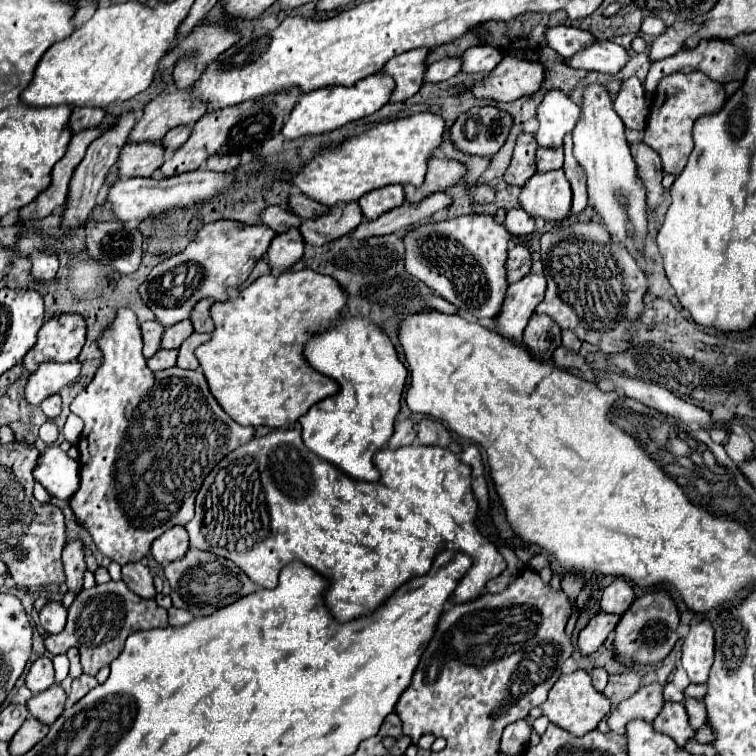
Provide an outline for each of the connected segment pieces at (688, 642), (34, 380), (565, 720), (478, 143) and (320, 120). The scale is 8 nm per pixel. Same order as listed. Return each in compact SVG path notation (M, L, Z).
M702 620L690 626L690 632L682 644L682 668L690 682L704 684L714 660L714 630L710 620Z
M72 360L66 364L44 362L36 372L28 376L24 388L24 400L28 404L40 404L44 398L60 392L66 384L74 382L80 374L80 362Z
M576 670L574 674L562 674L558 678L558 682L548 692L546 702L532 708L530 718L536 720L538 716L546 714L552 724L568 730L574 736L584 736L586 732L594 730L598 726L598 722L608 714L608 710L610 710L610 700L602 692L594 690L594 686L590 682L590 674L584 670Z
M494 106L470 108L452 124L450 140L464 154L494 156L506 142L510 126L510 114Z
M378 72L376 76L368 76L360 80L360 84L354 84L352 88L320 88L320 92L308 92L308 96L300 96L298 104L294 106L290 118L282 128L282 134L286 140L294 140L294 138L336 130L348 122L360 120L380 110L384 104L388 104L392 90L394 90L394 80L388 74Z

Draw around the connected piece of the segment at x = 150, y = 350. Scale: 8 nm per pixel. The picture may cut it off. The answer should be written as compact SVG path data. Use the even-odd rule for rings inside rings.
M144 322L140 324L142 328L142 340L144 340L144 356L146 358L152 358L156 350L160 350L160 340L162 340L162 334L164 334L164 328L160 328L160 324L154 322Z

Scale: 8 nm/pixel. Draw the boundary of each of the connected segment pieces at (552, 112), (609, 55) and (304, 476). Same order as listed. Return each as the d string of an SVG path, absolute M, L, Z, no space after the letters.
M550 90L544 94L536 110L538 130L534 134L536 142L544 148L562 146L562 138L572 132L580 116L580 106L576 106L564 92Z
M596 40L588 48L582 48L580 52L576 52L576 56L564 58L564 62L572 68L596 70L596 72L614 76L616 72L620 72L620 68L626 66L628 52L610 40Z
M274 430L254 438L224 456L204 478L196 496L196 516L184 526L190 534L190 546L232 560L262 588L276 588L280 568L292 560L304 562L330 580L326 604L336 620L352 620L376 610L394 588L426 574L440 550L460 550L474 560L468 574L460 580L452 602L468 602L480 596L484 584L506 570L506 560L474 524L478 504L470 488L470 466L462 464L448 448L420 444L396 450L382 448L374 456L374 464L380 470L380 480L360 482L308 450L300 430Z

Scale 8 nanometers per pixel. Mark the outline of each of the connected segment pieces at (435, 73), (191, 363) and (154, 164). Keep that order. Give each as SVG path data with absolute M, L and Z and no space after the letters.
M460 56L444 58L444 60L428 66L424 82L442 82L442 80L448 80L448 78L456 76L458 72L460 72Z
M194 332L192 336L188 336L188 340L184 340L182 346L180 346L180 350L178 350L178 362L176 362L176 366L188 368L188 370L198 370L200 364L198 364L196 356L194 356L194 350L200 344L208 342L208 340L210 340L210 334L198 334L198 332Z
M132 142L126 144L118 158L118 172L122 178L152 176L164 164L164 146L160 142Z

